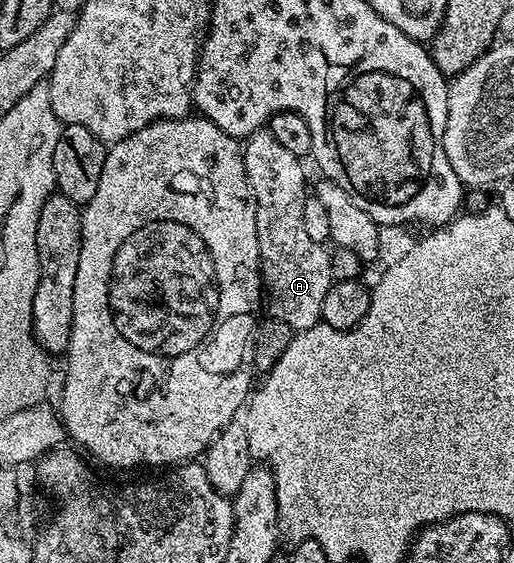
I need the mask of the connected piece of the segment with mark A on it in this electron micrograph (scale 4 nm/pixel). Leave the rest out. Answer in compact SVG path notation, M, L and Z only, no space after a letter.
M260 129L247 136L243 147L243 164L247 180L255 194L257 205L257 245L259 246L259 274L263 277L265 299L271 302L270 318L285 321L292 332L298 333L316 327L323 318L321 305L325 305L325 293L329 293L332 285L331 256L328 248L322 243L309 238L305 233L304 210L305 201L309 198L307 191L307 175L303 172L304 160L298 155L289 153L277 137L273 137L270 129Z

